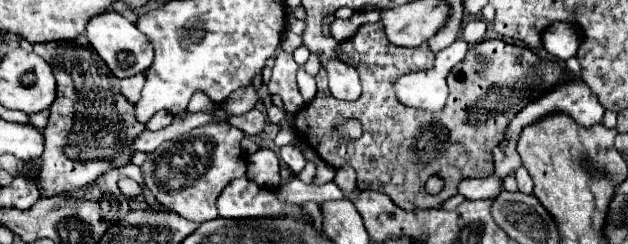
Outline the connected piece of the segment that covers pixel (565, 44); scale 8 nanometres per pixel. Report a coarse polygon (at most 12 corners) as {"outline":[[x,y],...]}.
{"outline":[[568,23],[542,31],[550,55],[566,61],[576,55],[580,35]]}

